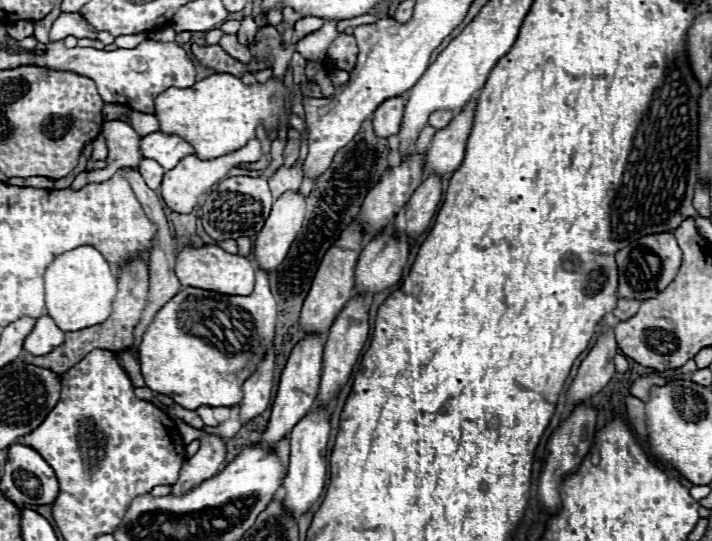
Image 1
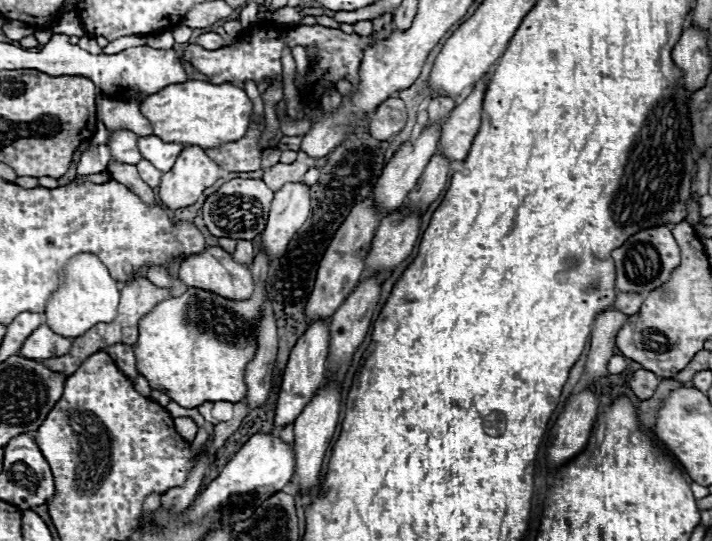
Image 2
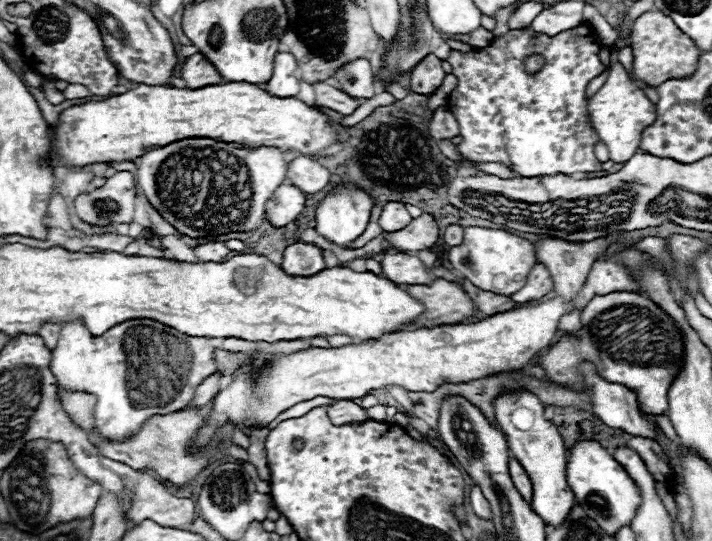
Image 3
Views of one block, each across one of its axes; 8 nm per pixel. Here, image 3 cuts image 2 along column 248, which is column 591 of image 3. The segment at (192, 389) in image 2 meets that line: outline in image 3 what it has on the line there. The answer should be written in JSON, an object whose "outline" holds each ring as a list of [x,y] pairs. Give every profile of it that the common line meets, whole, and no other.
{"outline":[[[610,292],[604,296],[594,296],[586,304],[586,308],[582,312],[582,324],[584,324],[584,328],[580,330],[578,340],[562,336],[558,340],[558,344],[552,346],[540,358],[540,366],[546,370],[546,376],[552,382],[584,390],[584,382],[582,382],[582,376],[578,372],[578,364],[580,364],[580,360],[588,360],[588,362],[596,364],[596,370],[602,378],[606,378],[608,382],[618,382],[618,384],[626,386],[628,390],[632,390],[636,394],[638,406],[644,414],[652,414],[652,416],[666,414],[666,410],[668,410],[668,388],[680,370],[680,358],[682,358],[680,332],[676,330],[670,316],[666,312],[662,312],[652,300],[648,300],[646,296],[640,296],[636,292]]]}

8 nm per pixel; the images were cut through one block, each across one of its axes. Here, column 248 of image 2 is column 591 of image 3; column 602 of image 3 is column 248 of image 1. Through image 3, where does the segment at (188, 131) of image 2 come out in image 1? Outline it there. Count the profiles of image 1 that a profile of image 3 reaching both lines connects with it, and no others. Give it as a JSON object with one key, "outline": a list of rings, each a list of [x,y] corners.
{"outline":[[[212,74],[200,82],[196,82],[192,88],[168,88],[156,98],[156,118],[160,120],[160,130],[166,134],[178,134],[186,142],[190,142],[196,148],[196,156],[200,160],[214,160],[226,154],[232,154],[240,148],[244,148],[250,140],[256,138],[256,130],[262,126],[266,132],[280,130],[280,126],[288,126],[292,104],[296,96],[296,84],[290,88],[276,80],[274,76],[266,80],[264,84],[254,82],[252,86],[246,86],[242,78],[236,78],[232,74]]]}

